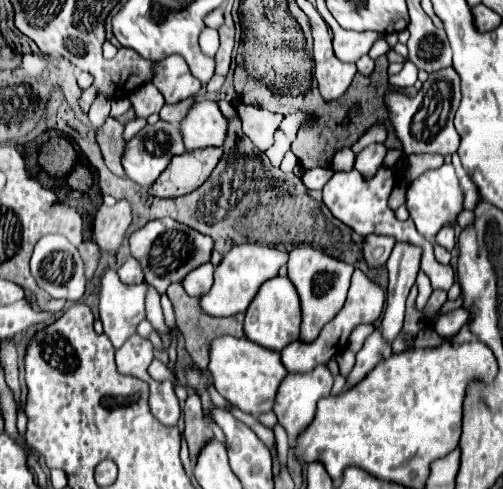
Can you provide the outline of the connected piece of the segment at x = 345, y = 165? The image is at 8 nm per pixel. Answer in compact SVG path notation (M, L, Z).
M342 149L342 151L338 151L336 155L334 155L334 159L332 159L332 171L352 171L352 167L354 167L354 153L350 151L350 149Z

